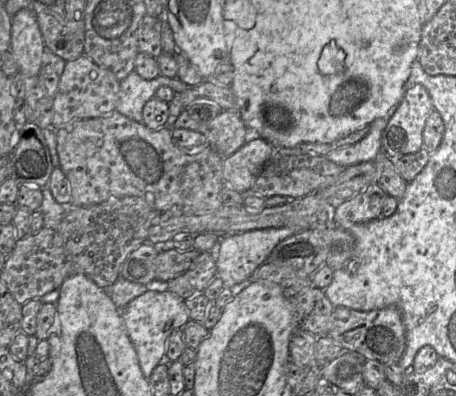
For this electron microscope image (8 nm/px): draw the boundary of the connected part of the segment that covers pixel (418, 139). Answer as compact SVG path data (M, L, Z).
M416 84L406 91L382 132L382 151L389 159L399 159L422 149L424 127L433 110L423 85Z

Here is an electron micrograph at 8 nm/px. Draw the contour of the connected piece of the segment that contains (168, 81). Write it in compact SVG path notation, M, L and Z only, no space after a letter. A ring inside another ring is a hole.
M134 70L120 82L119 102L116 111L136 121L143 122L143 108L145 104L155 97L159 87L169 87L176 93L190 88L187 84L175 78L159 75L155 79L145 80Z

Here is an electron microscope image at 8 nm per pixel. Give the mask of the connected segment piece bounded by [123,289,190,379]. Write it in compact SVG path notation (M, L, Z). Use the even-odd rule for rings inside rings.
M167 289L148 290L133 299L125 308L123 321L136 350L143 375L149 379L164 358L168 337L173 331L183 329L190 318L185 301Z

